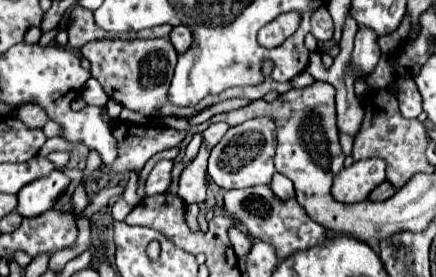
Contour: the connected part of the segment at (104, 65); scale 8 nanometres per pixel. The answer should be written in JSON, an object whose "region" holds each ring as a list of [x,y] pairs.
{"region":[[[95,39],[91,43],[85,43],[81,47],[81,55],[87,57],[91,61],[91,77],[97,79],[103,87],[103,91],[109,95],[109,99],[115,99],[117,103],[121,103],[123,107],[137,111],[145,117],[193,117],[199,111],[221,103],[225,99],[233,99],[233,97],[247,97],[247,99],[261,99],[263,95],[267,95],[269,91],[277,91],[277,93],[285,93],[293,87],[291,81],[287,83],[277,83],[273,79],[265,79],[261,85],[253,85],[253,87],[231,87],[225,89],[217,95],[209,95],[205,97],[201,103],[191,105],[191,107],[177,107],[173,103],[169,103],[167,93],[169,93],[169,85],[171,85],[171,77],[173,77],[173,69],[177,63],[177,51],[173,49],[169,39],[141,39],[141,41],[121,41],[121,39]]]}

